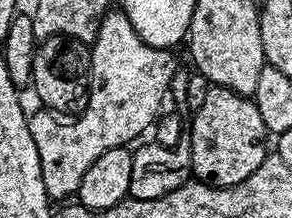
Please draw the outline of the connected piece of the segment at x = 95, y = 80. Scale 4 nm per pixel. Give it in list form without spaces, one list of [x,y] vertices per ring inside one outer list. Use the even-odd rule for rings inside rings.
[[[131,29],[101,30],[98,40],[93,42],[89,53],[91,63],[89,65],[88,99],[83,112],[77,114],[72,120],[59,119],[59,116],[52,110],[45,109],[32,111],[28,116],[30,135],[33,136],[34,145],[38,148],[43,186],[46,187],[49,198],[54,201],[71,198],[68,196],[79,192],[82,177],[86,171],[90,171],[90,163],[94,163],[98,155],[111,149],[131,146],[137,140],[135,137],[139,133],[144,133],[147,129],[149,132],[153,128],[161,114],[160,109],[164,101],[166,103],[172,77],[178,70],[173,50],[150,47],[149,44],[143,43],[141,37]]]

